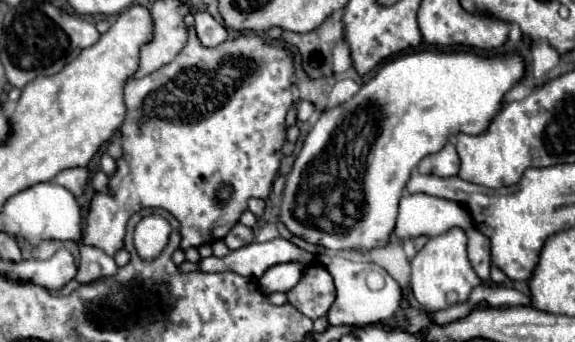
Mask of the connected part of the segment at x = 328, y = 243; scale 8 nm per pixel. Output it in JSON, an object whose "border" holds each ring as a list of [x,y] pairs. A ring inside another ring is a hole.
{"border":[[[422,50],[402,54],[386,62],[378,74],[364,84],[354,98],[330,108],[308,132],[302,150],[288,174],[280,216],[286,228],[326,250],[370,250],[390,244],[394,234],[398,202],[412,168],[430,154],[442,150],[454,134],[484,134],[492,118],[504,106],[504,94],[526,74],[518,52],[480,56],[474,52]]]}

